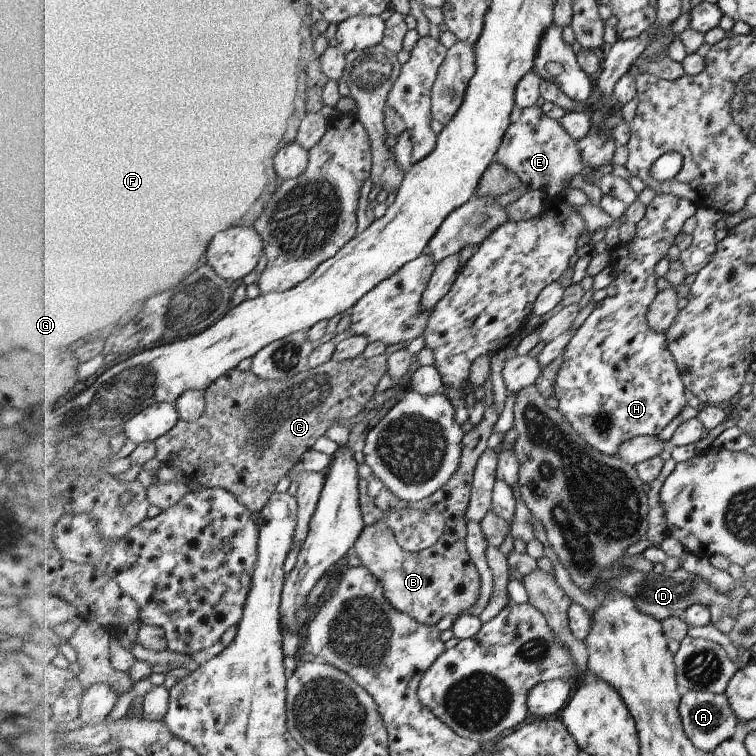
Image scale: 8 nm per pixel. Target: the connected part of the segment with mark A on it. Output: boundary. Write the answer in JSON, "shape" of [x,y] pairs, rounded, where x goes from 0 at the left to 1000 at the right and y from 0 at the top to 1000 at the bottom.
{"shape":[[[911,913],[903,915],[902,921],[898,944],[902,947],[903,964],[926,992],[943,996],[958,980],[971,976],[979,955],[968,939],[967,930],[963,929],[962,919],[944,918],[935,913]]]}

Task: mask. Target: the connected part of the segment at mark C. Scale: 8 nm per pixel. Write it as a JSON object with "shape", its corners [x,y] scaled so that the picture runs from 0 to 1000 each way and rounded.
{"shape":[[[505,452],[487,454],[474,474],[452,479],[437,475],[397,495],[397,508],[389,509],[381,501],[356,504],[344,500],[335,489],[310,488],[271,517],[274,542],[265,556],[255,560],[239,554],[230,567],[210,579],[206,606],[228,622],[243,623],[254,636],[267,638],[271,644],[294,644],[310,651],[317,664],[343,681],[364,656],[365,644],[381,622],[397,611],[397,603],[413,594],[434,566],[450,562],[451,556],[470,552],[481,542],[512,493],[512,475],[507,468],[511,459]]]}

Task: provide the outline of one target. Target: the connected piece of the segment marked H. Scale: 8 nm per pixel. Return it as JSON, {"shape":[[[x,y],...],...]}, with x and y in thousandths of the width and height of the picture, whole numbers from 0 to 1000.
{"shape":[[[886,255],[868,257],[854,272],[852,288],[841,296],[836,317],[807,331],[816,388],[788,402],[745,464],[746,478],[733,505],[733,524],[739,532],[737,541],[796,601],[816,603],[823,589],[835,579],[862,574],[868,577],[907,537],[906,507],[893,472],[882,458],[882,443],[862,437],[856,426],[856,415],[873,389],[873,347],[889,336],[889,325],[899,320],[899,310],[905,310],[910,288],[921,288],[922,278],[926,278],[926,272],[907,262],[897,262]]]}

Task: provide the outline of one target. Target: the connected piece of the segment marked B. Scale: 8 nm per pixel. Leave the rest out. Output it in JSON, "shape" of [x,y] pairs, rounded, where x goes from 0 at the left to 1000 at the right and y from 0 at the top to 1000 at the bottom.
{"shape":[[[649,536],[642,542],[638,556],[622,569],[616,577],[612,578],[612,603],[611,611],[607,615],[604,624],[586,643],[585,647],[577,648],[570,657],[560,659],[558,663],[541,665],[526,659],[500,631],[492,630],[483,638],[483,643],[487,648],[487,655],[492,659],[492,664],[497,668],[500,675],[505,677],[534,675],[536,671],[544,671],[550,675],[574,673],[582,677],[587,683],[589,700],[585,709],[565,726],[556,730],[541,730],[534,728],[525,717],[522,706],[519,704],[519,698],[511,693],[495,693],[485,694],[480,701],[479,709],[471,716],[466,729],[479,741],[479,746],[487,754],[496,761],[501,767],[503,775],[507,776],[513,796],[519,799],[519,804],[526,807],[526,810],[537,810],[550,817],[550,823],[558,823],[561,825],[577,827],[579,820],[585,815],[606,813],[610,810],[618,810],[624,802],[630,802],[632,791],[635,791],[636,765],[619,733],[616,722],[618,698],[614,685],[614,677],[619,672],[622,661],[622,649],[624,646],[626,627],[628,614],[643,593],[643,583],[652,573],[653,561],[659,556],[660,546],[653,542],[653,536]]]}

